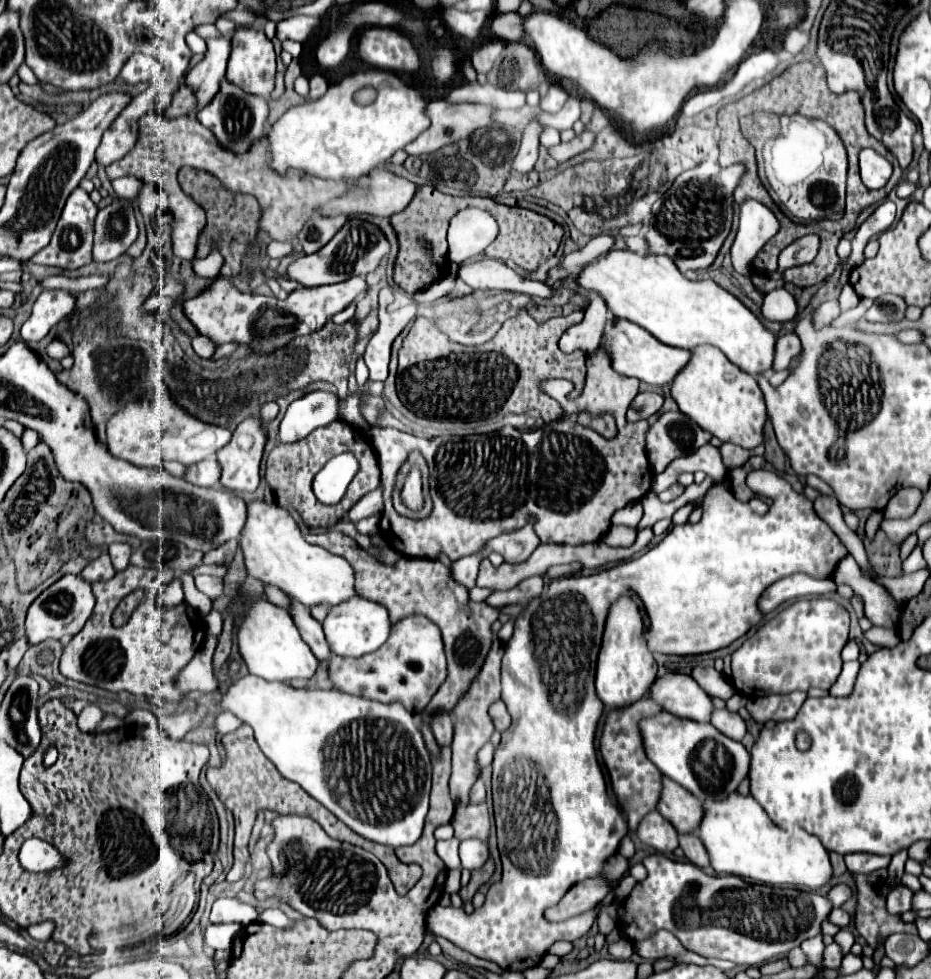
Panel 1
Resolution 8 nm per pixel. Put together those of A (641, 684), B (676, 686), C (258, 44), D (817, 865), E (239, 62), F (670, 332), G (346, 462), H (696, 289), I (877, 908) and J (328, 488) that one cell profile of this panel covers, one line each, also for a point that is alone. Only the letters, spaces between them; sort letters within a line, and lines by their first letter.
A
B
C E
D
F H
G J
I

